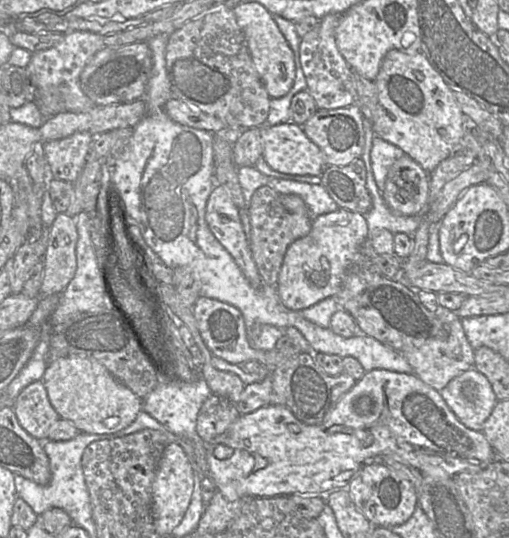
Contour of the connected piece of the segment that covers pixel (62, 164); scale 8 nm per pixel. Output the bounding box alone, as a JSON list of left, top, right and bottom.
[43,132,93,183]

